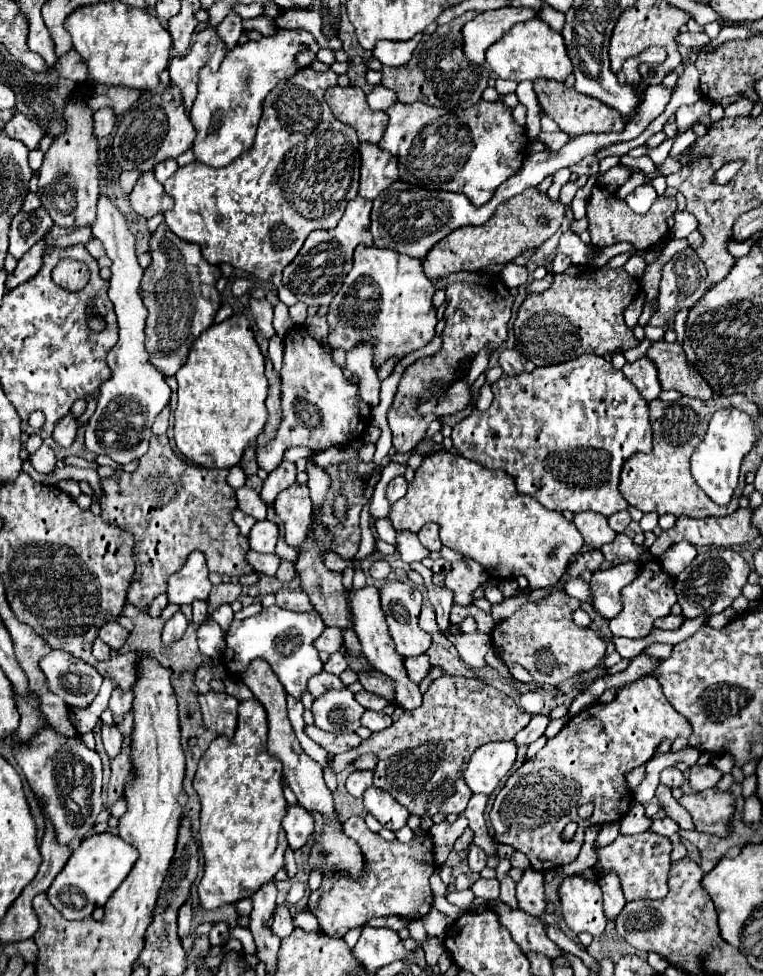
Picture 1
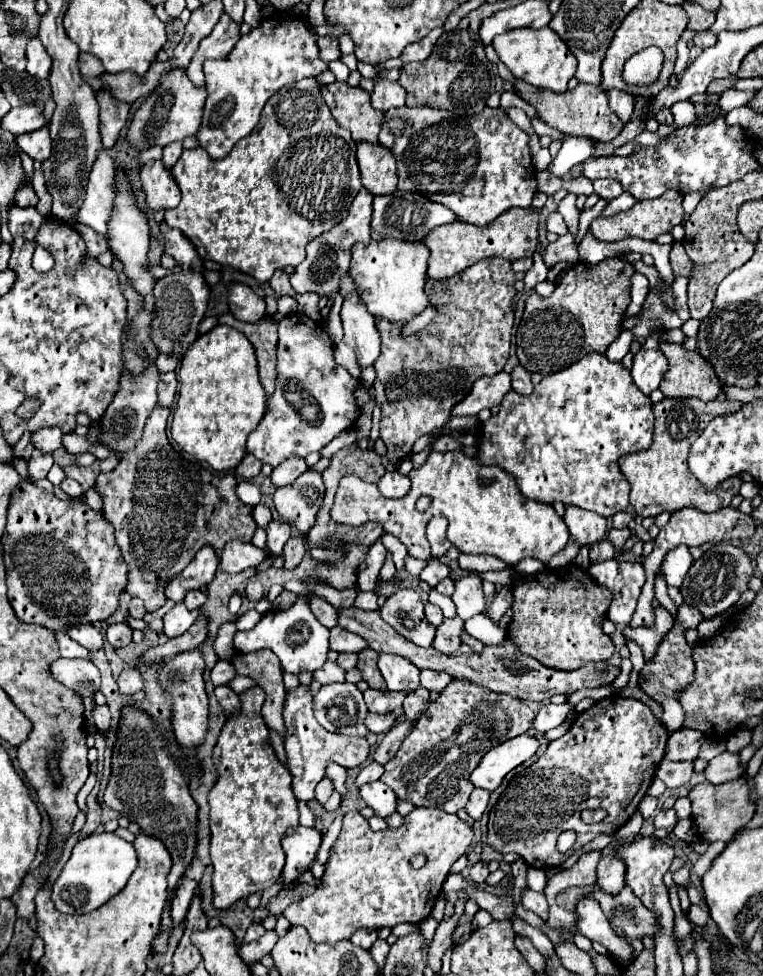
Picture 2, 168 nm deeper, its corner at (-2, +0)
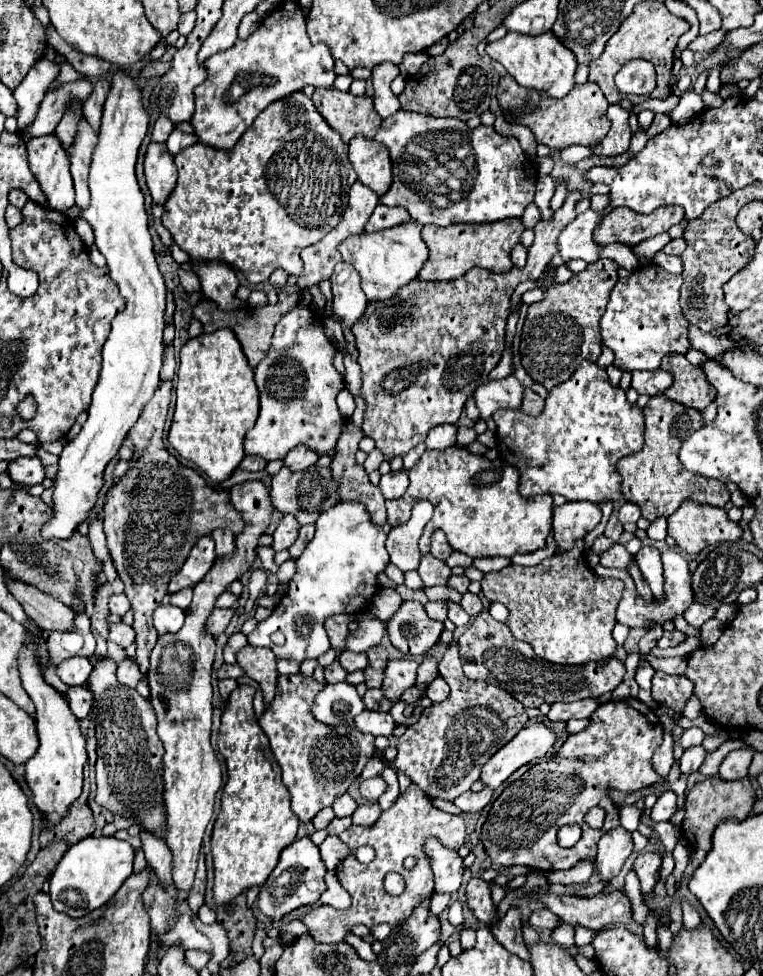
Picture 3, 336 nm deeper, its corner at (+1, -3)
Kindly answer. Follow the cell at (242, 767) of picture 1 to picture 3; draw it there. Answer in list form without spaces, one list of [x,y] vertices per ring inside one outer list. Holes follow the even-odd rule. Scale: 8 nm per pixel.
[[[238,686],[228,702],[226,710],[222,714],[222,726],[218,732],[218,750],[226,758],[228,764],[228,782],[222,790],[222,808],[214,824],[212,832],[212,856],[214,856],[214,900],[216,904],[226,904],[238,894],[246,892],[252,886],[262,886],[268,878],[268,874],[274,870],[280,852],[290,846],[296,840],[296,832],[300,826],[300,820],[290,808],[290,794],[288,788],[282,784],[280,776],[280,766],[274,760],[270,752],[270,744],[262,728],[258,726],[254,708],[252,708],[252,698],[254,698],[254,688],[252,686]]]

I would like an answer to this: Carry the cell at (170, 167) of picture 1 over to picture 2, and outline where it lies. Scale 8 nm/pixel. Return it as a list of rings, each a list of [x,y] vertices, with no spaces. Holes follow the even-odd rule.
[[[181,143],[167,145],[167,149],[163,149],[163,165],[167,169],[171,169],[177,163],[177,159],[181,157],[181,153],[183,153],[183,145]]]

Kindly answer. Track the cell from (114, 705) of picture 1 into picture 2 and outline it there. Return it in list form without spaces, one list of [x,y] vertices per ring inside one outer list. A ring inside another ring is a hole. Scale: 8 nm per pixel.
[[[127,669],[119,675],[117,679],[117,685],[119,685],[119,691],[123,695],[133,695],[137,691],[143,689],[143,679],[141,679],[141,671],[139,669]]]

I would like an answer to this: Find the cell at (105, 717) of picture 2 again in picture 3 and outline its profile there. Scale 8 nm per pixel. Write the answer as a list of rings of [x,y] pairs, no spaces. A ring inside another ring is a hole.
[[[70,686],[66,692],[66,700],[70,704],[70,710],[76,718],[86,718],[92,708],[92,692],[86,686]]]

